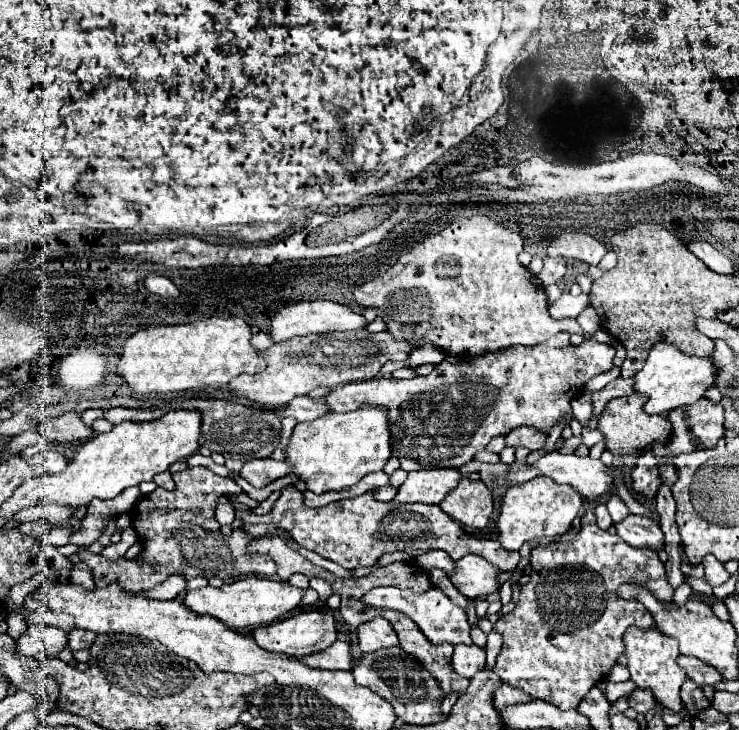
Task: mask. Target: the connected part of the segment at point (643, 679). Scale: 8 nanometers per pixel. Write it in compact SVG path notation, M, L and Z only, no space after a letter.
M630 626L624 632L624 654L628 658L628 670L632 674L632 682L638 688L648 688L656 702L674 710L674 712L682 712L682 700L680 700L680 686L686 680L686 672L676 664L676 658L680 656L678 652L678 644L676 640L664 636L660 630L640 630L636 626Z

